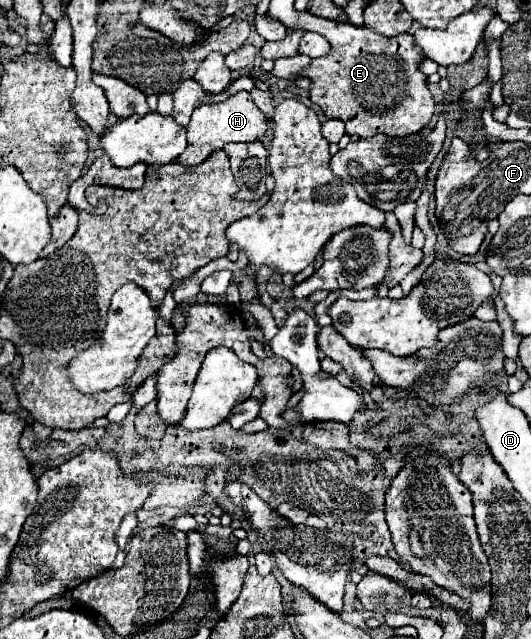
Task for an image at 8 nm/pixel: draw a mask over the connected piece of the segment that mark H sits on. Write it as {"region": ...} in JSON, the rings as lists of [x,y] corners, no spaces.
{"region":[[[236,92],[234,96],[230,96],[224,102],[198,106],[194,110],[186,130],[188,130],[188,148],[184,150],[184,154],[178,156],[176,162],[184,164],[184,166],[196,166],[196,164],[204,162],[204,158],[208,158],[214,150],[222,148],[228,142],[254,142],[254,140],[260,140],[266,134],[268,124],[266,124],[264,114],[252,102],[250,94],[248,92]]]}

